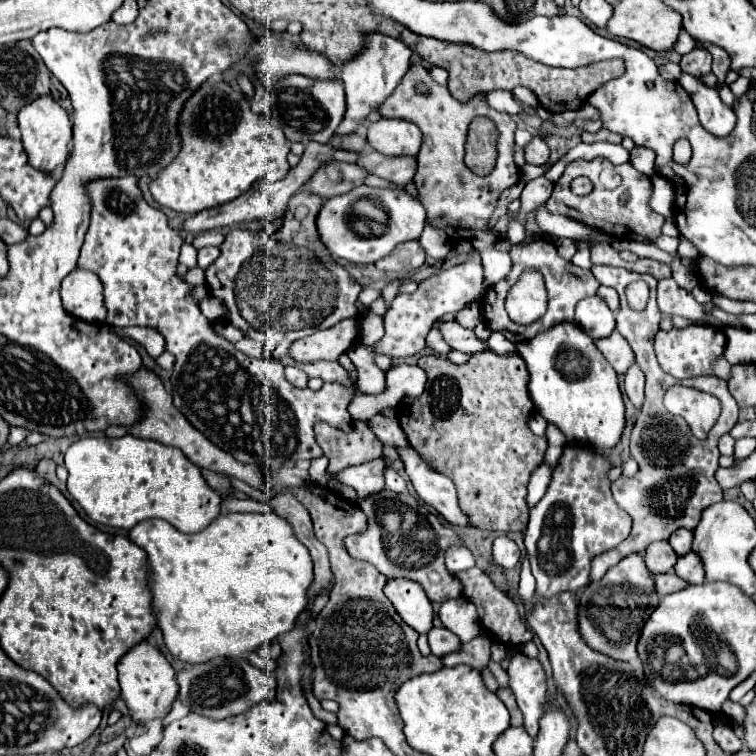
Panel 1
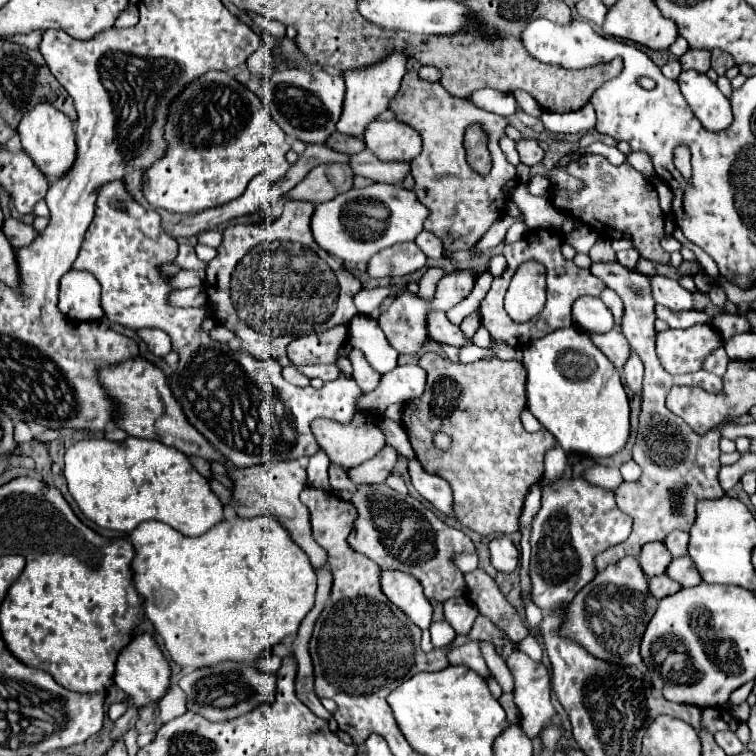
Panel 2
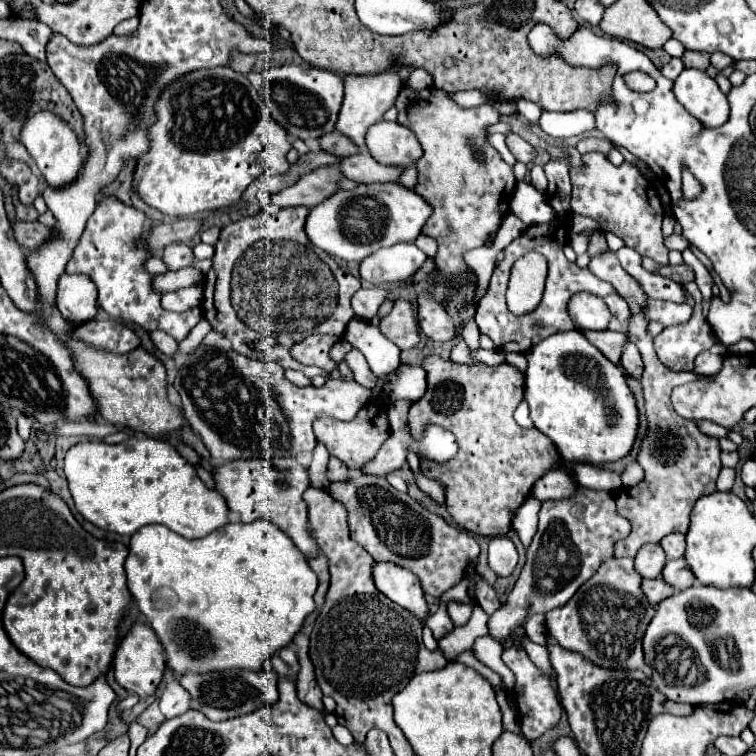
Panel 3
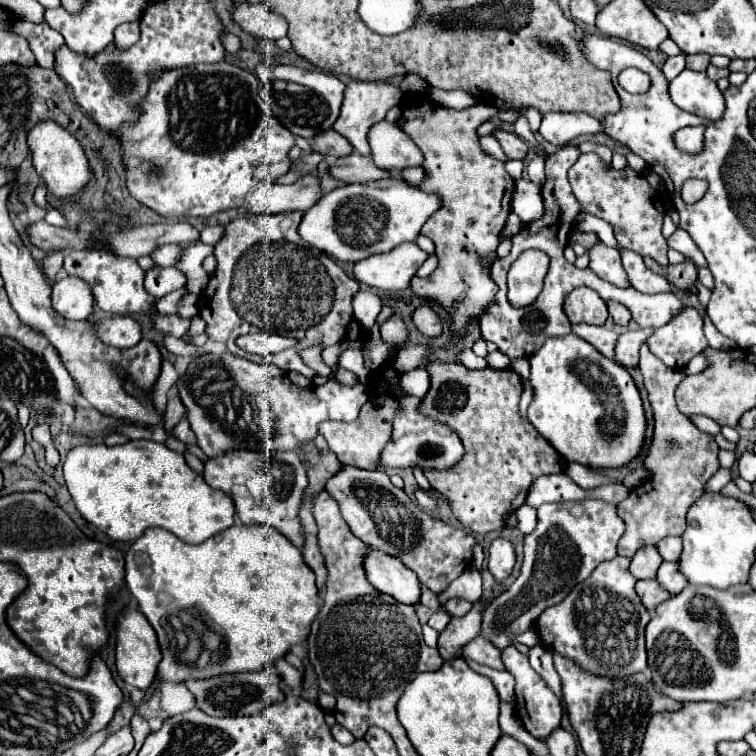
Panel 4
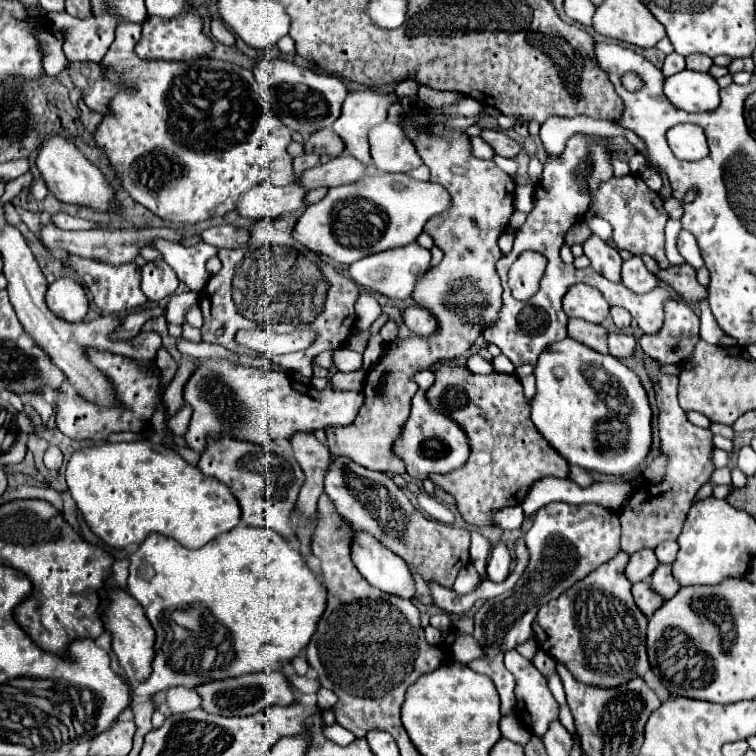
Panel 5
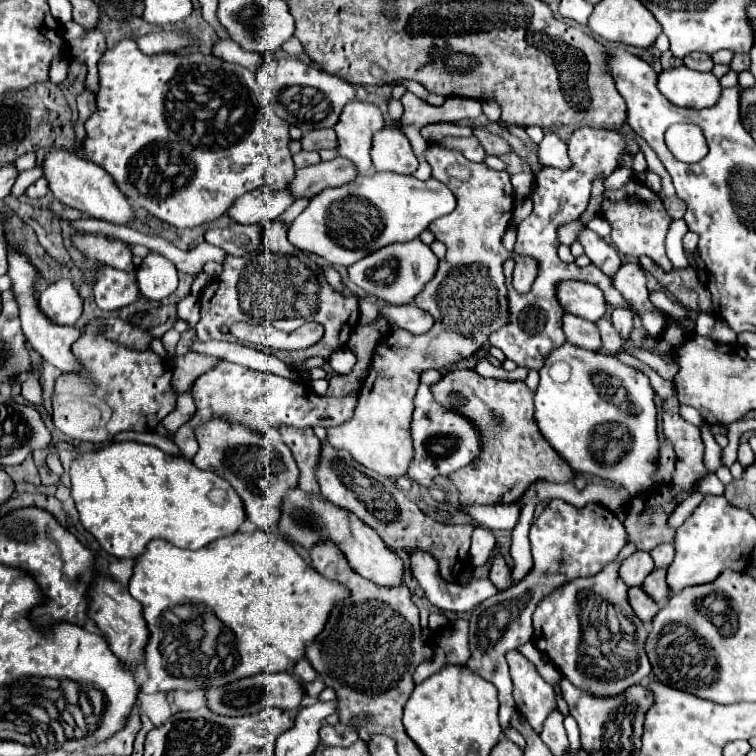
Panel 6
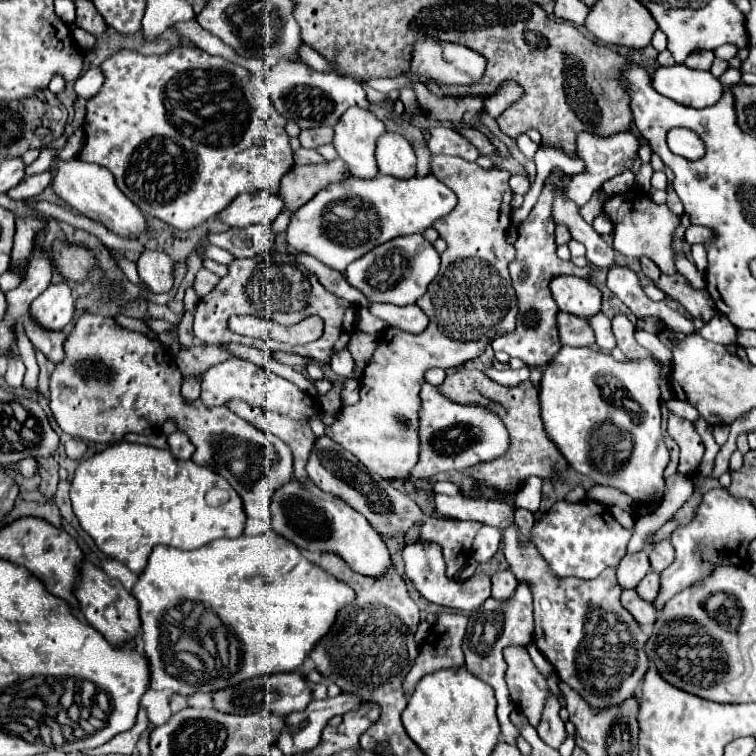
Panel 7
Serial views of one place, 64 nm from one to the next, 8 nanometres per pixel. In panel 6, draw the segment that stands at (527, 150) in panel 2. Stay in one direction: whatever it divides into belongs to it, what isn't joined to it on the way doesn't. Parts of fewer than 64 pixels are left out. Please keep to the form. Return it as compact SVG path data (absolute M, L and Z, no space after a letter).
M476 128L476 130L474 130L474 136L478 138L478 142L480 142L480 144L482 144L482 148L486 150L486 154L502 156L502 154L510 152L510 146L508 146L502 138L498 138L498 136L490 134L490 132L488 132L488 130L484 130L484 128Z

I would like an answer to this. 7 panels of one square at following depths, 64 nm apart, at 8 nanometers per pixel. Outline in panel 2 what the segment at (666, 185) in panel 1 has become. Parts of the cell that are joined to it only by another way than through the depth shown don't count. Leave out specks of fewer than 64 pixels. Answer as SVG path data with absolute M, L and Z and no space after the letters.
M656 180L656 190L658 190L658 200L660 200L660 206L662 206L664 214L668 214L668 212L670 212L670 202L672 202L670 186L666 186L662 180Z

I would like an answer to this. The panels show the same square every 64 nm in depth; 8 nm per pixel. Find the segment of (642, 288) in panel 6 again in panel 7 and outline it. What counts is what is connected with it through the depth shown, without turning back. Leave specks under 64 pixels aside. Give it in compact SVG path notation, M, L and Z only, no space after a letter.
M612 266L608 270L606 286L630 308L630 312L634 316L638 316L638 318L660 316L666 322L666 326L670 326L672 330L680 330L684 334L694 332L692 320L688 320L686 316L682 316L680 312L670 308L666 302L652 302L642 292L642 286L638 284L638 276L630 268Z

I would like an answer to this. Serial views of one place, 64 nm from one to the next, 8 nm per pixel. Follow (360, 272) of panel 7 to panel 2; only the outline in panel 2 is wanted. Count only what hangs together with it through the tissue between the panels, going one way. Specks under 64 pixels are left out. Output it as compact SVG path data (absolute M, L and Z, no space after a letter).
M414 242L394 244L392 248L386 248L378 254L374 254L368 262L368 276L380 278L380 276L406 276L416 270L420 270L426 264L426 254L418 250Z

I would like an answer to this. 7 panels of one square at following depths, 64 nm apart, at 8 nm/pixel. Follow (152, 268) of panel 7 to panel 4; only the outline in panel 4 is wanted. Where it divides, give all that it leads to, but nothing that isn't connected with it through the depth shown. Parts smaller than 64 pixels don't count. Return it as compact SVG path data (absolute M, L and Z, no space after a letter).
M154 266L150 270L146 270L146 278L144 278L144 288L155 297L156 300L184 288L182 282L182 274L178 274L178 270L174 268L162 268L162 266Z

